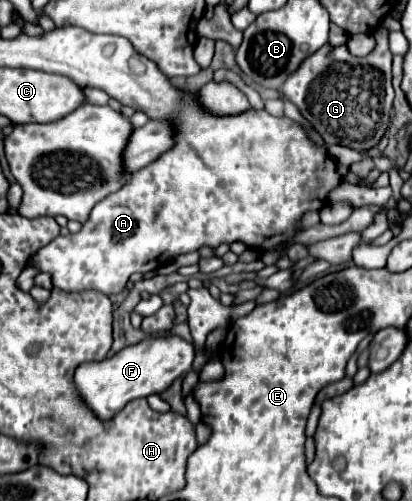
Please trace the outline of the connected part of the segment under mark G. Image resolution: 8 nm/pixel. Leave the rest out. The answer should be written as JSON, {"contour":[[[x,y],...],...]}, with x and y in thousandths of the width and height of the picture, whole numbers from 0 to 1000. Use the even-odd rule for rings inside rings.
{"contour":[[[917,54],[908,102],[888,114],[854,114],[840,94],[777,94],[733,122],[733,134],[694,158],[689,198],[714,206],[733,234],[772,261],[791,289],[840,289],[883,305],[922,285],[951,242],[951,106],[942,98],[942,62]]]}

